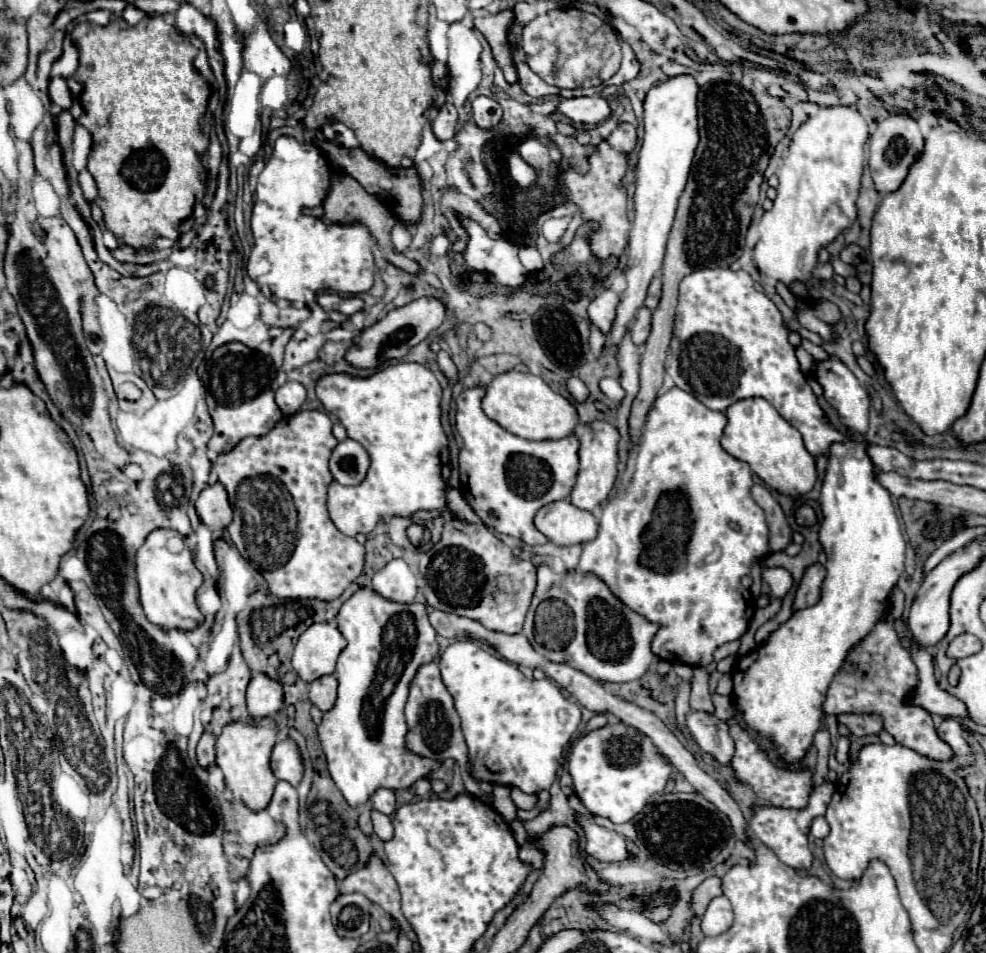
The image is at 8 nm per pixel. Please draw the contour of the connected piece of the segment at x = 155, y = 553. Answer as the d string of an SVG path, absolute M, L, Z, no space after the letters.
M154 529L146 537L136 553L136 577L146 617L164 629L176 627L182 631L190 631L202 621L202 613L194 601L194 595L202 585L202 573L194 567L192 553L186 547L182 547L182 551L174 551L172 547L168 547L168 541L174 537L176 531L172 529Z

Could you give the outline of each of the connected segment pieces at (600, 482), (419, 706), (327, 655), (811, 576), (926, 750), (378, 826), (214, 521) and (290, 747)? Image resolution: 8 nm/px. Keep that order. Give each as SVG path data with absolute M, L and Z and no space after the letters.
M594 421L594 423L588 423L588 425L582 425L580 433L578 433L578 441L582 437L582 447L580 447L580 469L578 469L578 477L576 477L576 483L570 491L570 503L578 509L584 509L584 511L592 511L596 505L600 505L612 485L614 485L614 479L616 479L616 463L618 463L618 429L606 421Z
M434 661L430 665L422 665L422 669L418 669L414 677L414 683L410 687L410 697L406 703L406 723L408 723L406 741L410 749L414 749L414 753L422 753L424 757L434 757L438 761L454 759L460 763L464 771L464 765L468 761L468 749L464 735L460 731L460 717L454 709L448 689L442 685L440 669L438 663Z
M314 623L296 643L292 667L302 681L312 683L318 677L334 673L336 659L344 647L346 639L334 623Z
M816 563L812 567L806 569L804 573L804 579L798 587L798 593L796 593L796 601L794 601L794 609L802 609L802 607L810 607L818 601L820 597L820 585L822 585L822 579L826 575L826 569L824 565Z
M886 615L876 625L874 633L852 651L850 661L840 669L838 677L832 681L824 701L824 711L828 715L876 713L884 719L884 729L890 735L894 735L896 743L910 747L928 759L950 761L954 757L952 749L936 735L930 713L908 703L910 695L914 695L916 691L916 685L918 685L916 665L896 637L894 619Z
M372 809L372 823L374 823L374 833L382 839L388 841L392 837L392 821L388 815L378 813L376 809Z
M216 481L214 485L202 489L196 501L196 511L202 523L206 523L212 531L220 531L228 527L232 521L232 507L228 503L226 487Z
M284 739L274 745L270 765L272 765L272 773L276 779L288 781L292 787L298 787L304 767L302 767L298 747L292 739Z

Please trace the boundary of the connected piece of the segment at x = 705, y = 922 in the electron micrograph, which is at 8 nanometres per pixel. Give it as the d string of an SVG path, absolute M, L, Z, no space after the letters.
M710 901L706 913L702 915L702 931L706 935L720 935L730 929L734 921L734 911L730 901Z

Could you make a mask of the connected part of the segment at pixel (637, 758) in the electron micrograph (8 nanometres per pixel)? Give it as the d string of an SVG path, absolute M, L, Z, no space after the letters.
M624 723L606 725L578 739L568 757L568 765L574 779L574 793L586 809L612 823L626 823L636 817L650 797L666 787L666 781L672 775L670 763L660 755L650 737Z

